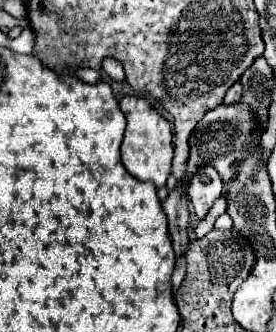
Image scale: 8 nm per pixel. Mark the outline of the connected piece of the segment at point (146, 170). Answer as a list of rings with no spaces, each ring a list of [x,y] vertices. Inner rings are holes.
[[[124,96],[120,102],[120,110],[124,112],[128,122],[122,140],[122,164],[134,178],[142,182],[152,182],[156,188],[166,186],[166,180],[172,172],[174,156],[170,124],[142,96]]]

